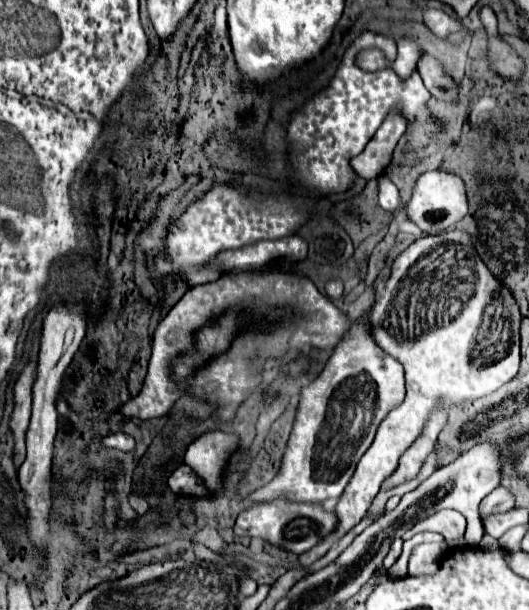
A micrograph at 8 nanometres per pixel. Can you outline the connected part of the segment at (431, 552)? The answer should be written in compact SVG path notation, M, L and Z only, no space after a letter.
M419 544L411 554L411 574L433 574L439 568L439 560L445 552L445 544Z

